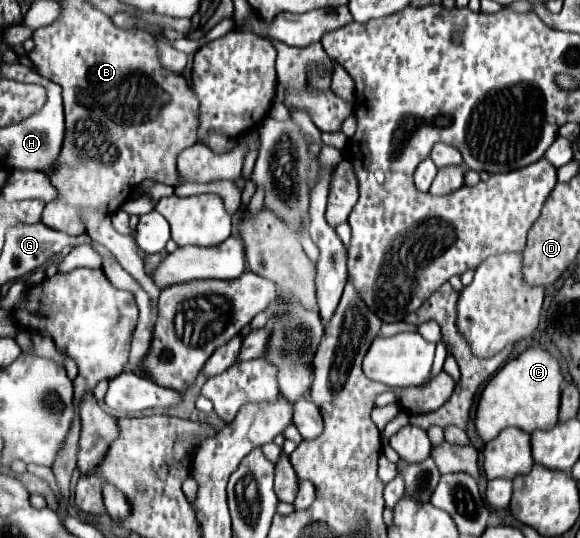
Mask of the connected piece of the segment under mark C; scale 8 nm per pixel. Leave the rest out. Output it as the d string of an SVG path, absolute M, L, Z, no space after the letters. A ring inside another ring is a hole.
M529 347L515 359L507 361L485 385L475 427L483 441L491 441L499 435L501 429L519 427L527 433L535 429L549 429L559 423L559 405L561 405L561 387L563 387L563 373L559 361L541 347Z

